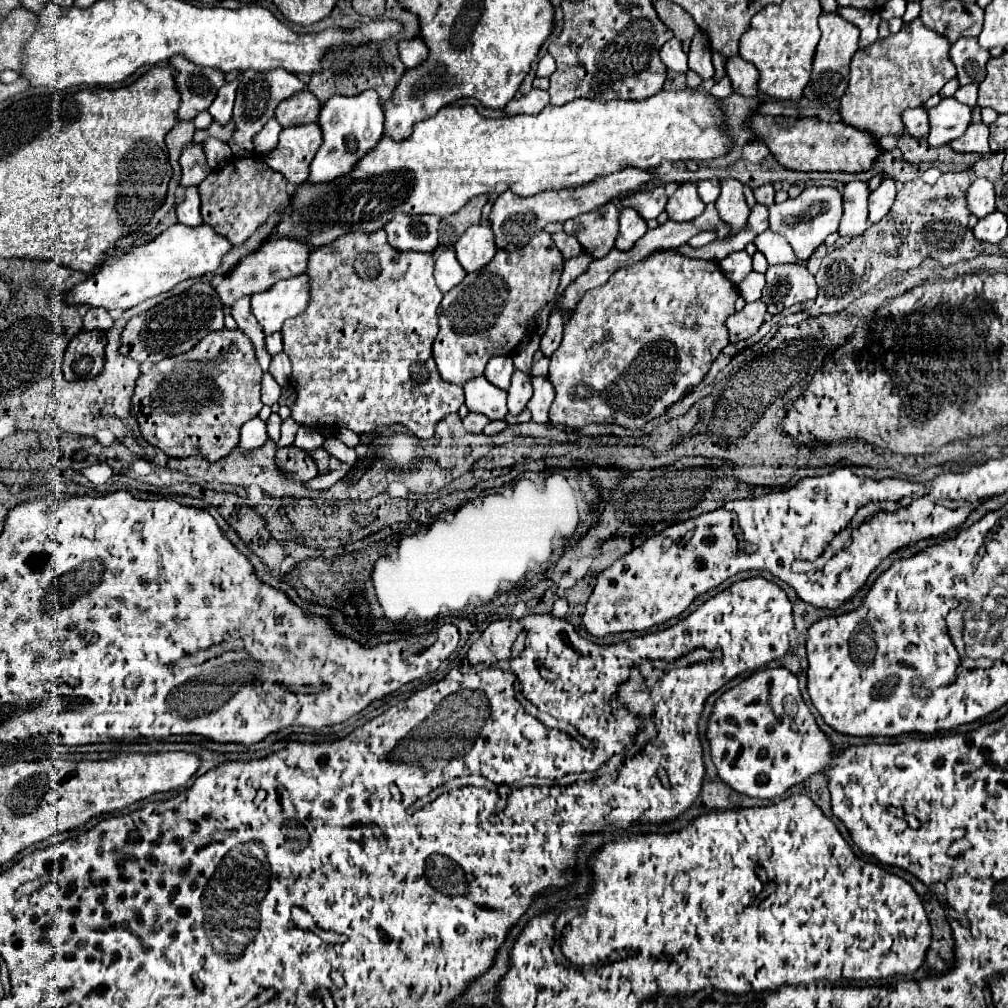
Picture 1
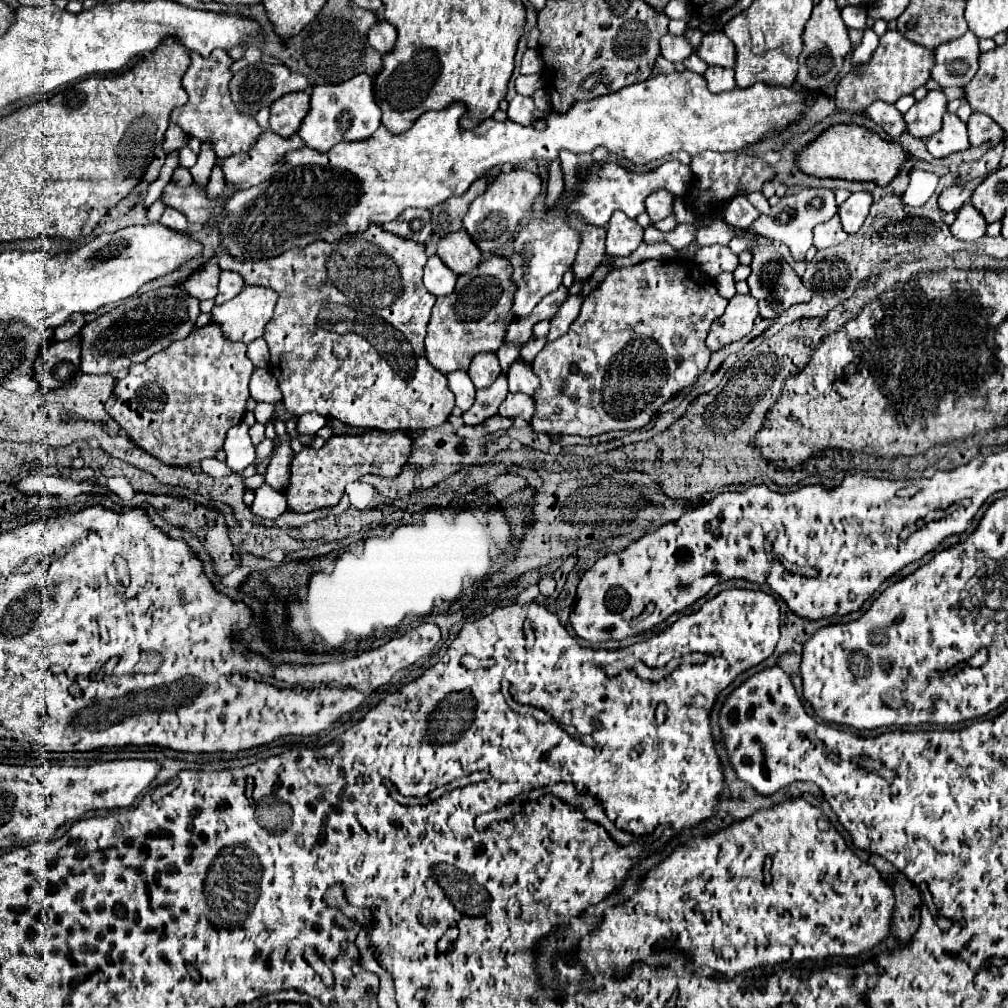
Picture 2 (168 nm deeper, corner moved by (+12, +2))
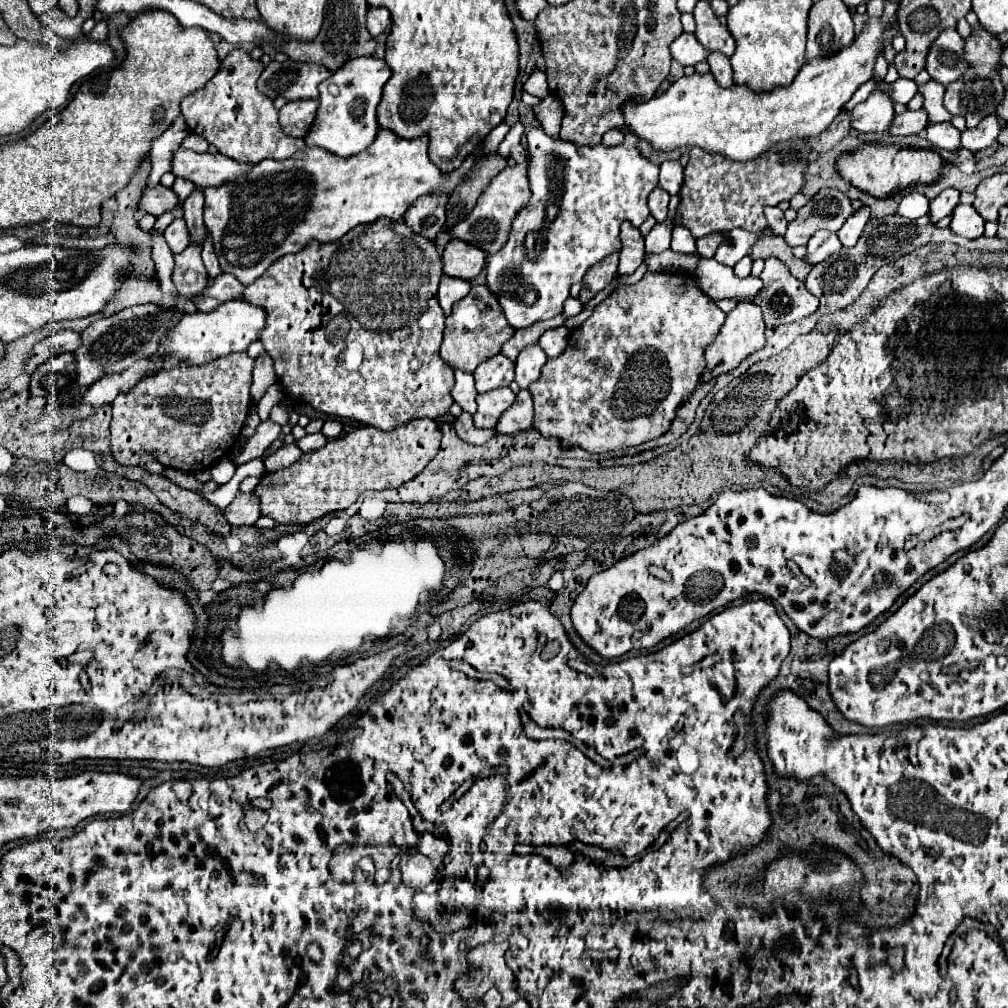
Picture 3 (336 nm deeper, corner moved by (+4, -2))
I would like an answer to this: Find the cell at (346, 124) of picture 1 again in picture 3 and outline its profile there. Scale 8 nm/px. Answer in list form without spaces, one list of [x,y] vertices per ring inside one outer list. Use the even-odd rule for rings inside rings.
[[[357,57],[349,61],[349,65],[335,71],[319,85],[319,109],[309,133],[305,135],[305,143],[335,155],[355,155],[365,151],[381,131],[377,121],[377,105],[389,77],[391,71],[379,57]]]

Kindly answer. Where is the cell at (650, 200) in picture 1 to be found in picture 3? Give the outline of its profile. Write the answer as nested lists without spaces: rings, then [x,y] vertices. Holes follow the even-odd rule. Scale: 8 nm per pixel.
[[[531,129],[527,143],[533,195],[515,217],[507,245],[487,257],[487,287],[499,297],[515,329],[559,315],[571,285],[579,283],[591,265],[621,249],[619,225],[631,221],[639,227],[647,219],[647,197],[659,175],[659,167],[643,159],[635,145],[577,149],[563,139],[553,141],[543,129]]]

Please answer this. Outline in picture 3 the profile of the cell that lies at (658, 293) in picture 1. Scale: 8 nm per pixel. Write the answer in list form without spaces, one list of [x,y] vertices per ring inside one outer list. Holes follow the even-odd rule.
[[[645,273],[641,281],[633,283],[633,285],[621,285],[617,287],[601,305],[595,307],[593,315],[579,327],[571,333],[569,337],[569,345],[567,349],[555,357],[555,359],[547,359],[547,363],[543,365],[543,371],[541,371],[541,379],[539,383],[533,383],[529,387],[529,393],[533,395],[533,403],[535,403],[535,429],[541,431],[541,435],[545,437],[557,437],[561,441],[567,441],[575,447],[581,447],[585,451],[591,451],[591,453],[605,453],[605,451],[615,451],[615,449],[621,449],[621,447],[631,447],[631,445],[639,445],[647,439],[653,439],[653,437],[659,437],[663,435],[673,417],[675,417],[675,411],[679,409],[679,405],[683,403],[685,397],[689,397],[701,383],[701,373],[705,369],[705,347],[713,343],[713,339],[717,337],[721,325],[725,323],[725,317],[727,313],[723,313],[715,299],[711,299],[709,295],[705,295],[701,291],[701,287],[697,285],[695,281],[695,275],[685,275],[685,273]]]

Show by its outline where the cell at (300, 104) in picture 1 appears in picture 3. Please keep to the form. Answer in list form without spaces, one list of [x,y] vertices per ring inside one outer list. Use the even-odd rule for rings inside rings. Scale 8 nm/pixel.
[[[289,101],[281,107],[281,127],[285,135],[291,137],[305,137],[309,131],[319,103],[317,101]]]

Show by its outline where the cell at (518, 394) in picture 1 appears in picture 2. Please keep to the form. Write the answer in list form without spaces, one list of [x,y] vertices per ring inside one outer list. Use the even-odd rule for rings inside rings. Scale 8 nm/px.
[[[509,393],[507,399],[499,407],[499,415],[509,417],[509,419],[521,417],[525,421],[531,421],[531,417],[533,417],[533,399],[529,395],[523,395],[523,393]]]

